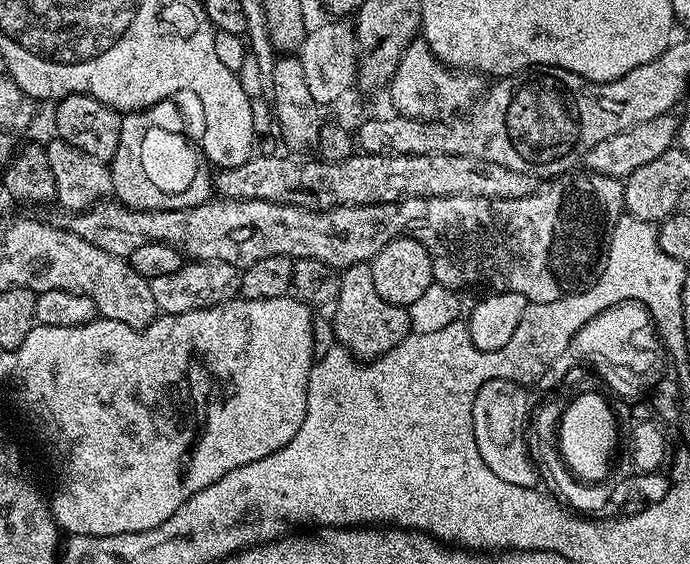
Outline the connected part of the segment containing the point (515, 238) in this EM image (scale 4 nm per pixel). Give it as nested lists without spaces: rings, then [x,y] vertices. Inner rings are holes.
[[[572,170],[545,184],[548,184],[545,188],[543,185],[529,196],[509,200],[491,200],[485,196],[415,196],[393,204],[347,204],[323,210],[261,200],[220,198],[209,198],[205,204],[182,210],[138,210],[108,198],[83,212],[69,215],[66,227],[69,232],[78,234],[78,238],[86,238],[90,246],[106,250],[106,254],[126,258],[134,254],[138,246],[162,242],[177,248],[189,261],[221,260],[241,270],[271,256],[291,256],[293,261],[314,258],[318,262],[326,262],[326,266],[343,270],[371,262],[386,242],[399,236],[409,236],[426,246],[432,259],[435,283],[461,290],[470,287],[477,276],[489,284],[492,292],[522,294],[529,304],[541,304],[554,302],[571,292],[581,292],[598,279],[608,260],[612,231],[625,211],[624,185],[613,176]]]

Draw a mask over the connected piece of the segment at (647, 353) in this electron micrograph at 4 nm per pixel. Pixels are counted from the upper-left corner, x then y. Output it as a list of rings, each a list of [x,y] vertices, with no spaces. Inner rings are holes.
[[[621,306],[590,318],[574,334],[572,342],[574,348],[580,348],[580,352],[592,360],[601,377],[607,377],[617,390],[625,394],[633,396],[642,381],[654,381],[657,372],[660,372],[660,352],[656,352],[658,334],[642,306]],[[640,356],[645,356],[641,364]]]

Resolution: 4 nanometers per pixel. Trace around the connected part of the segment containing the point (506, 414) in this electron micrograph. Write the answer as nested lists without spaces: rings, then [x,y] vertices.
[[[487,380],[479,388],[474,400],[474,410],[471,411],[475,445],[478,447],[479,456],[487,469],[493,471],[502,482],[528,488],[531,474],[530,462],[526,462],[521,437],[523,417],[524,400],[515,381]]]

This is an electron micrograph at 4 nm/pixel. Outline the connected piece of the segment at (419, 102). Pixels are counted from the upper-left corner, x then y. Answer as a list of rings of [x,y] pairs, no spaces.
[[[422,38],[413,40],[402,54],[397,70],[386,87],[386,94],[392,99],[396,107],[393,109],[399,115],[425,122],[444,122],[455,117],[465,106],[479,100],[485,91],[486,80],[483,75],[447,67]]]

